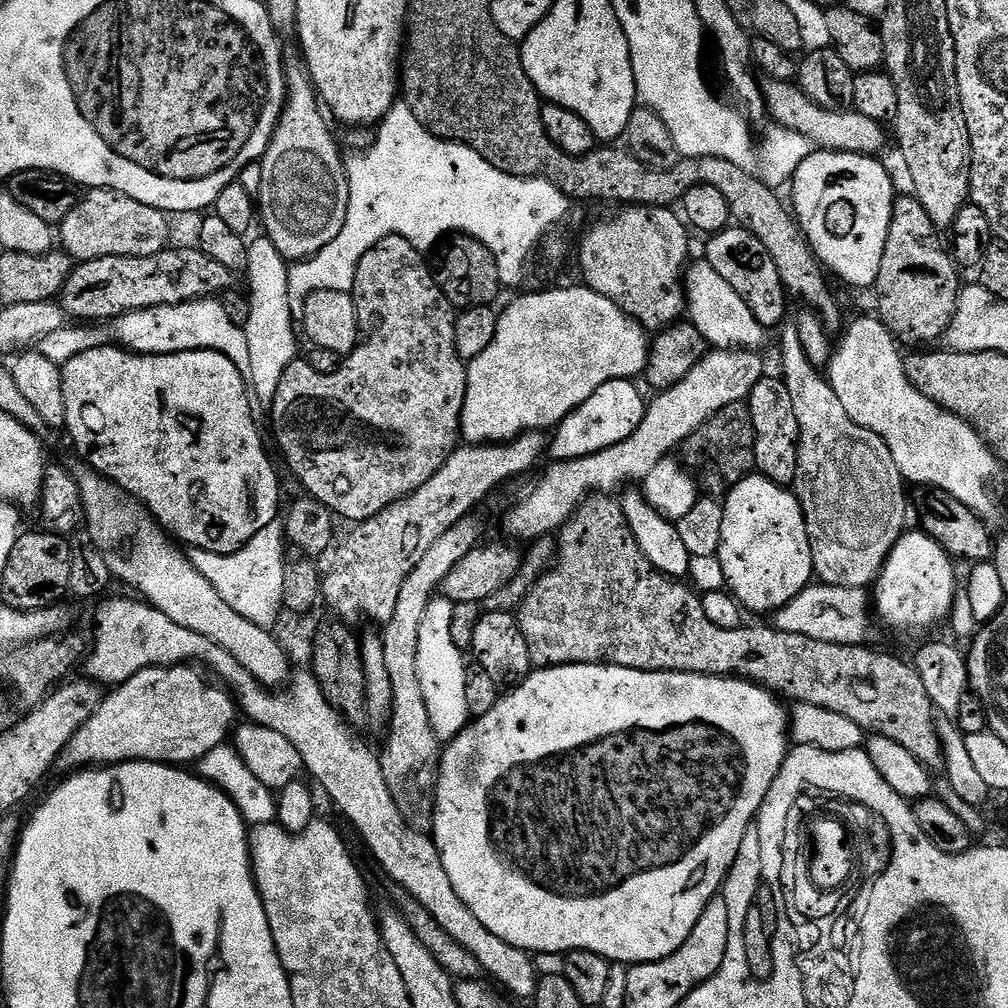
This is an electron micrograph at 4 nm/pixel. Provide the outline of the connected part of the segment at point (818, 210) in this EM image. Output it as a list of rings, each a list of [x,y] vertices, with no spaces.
[[[813,150],[810,158],[806,158],[806,162],[802,162],[802,166],[798,166],[798,170],[794,173],[790,181],[790,189],[792,188],[792,204],[790,200],[790,208],[796,217],[797,224],[800,225],[800,231],[804,233],[804,239],[812,248],[813,256],[820,259],[820,263],[833,277],[837,276],[844,284],[849,284],[852,288],[868,288],[871,289],[875,285],[878,278],[878,266],[882,266],[882,254],[886,250],[886,234],[890,230],[890,222],[892,221],[892,206],[896,202],[898,195],[897,189],[892,189],[892,176],[879,164],[876,156],[864,156],[861,152],[829,152],[827,150]]]

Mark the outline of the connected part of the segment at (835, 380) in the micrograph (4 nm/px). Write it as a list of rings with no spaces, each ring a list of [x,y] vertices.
[[[864,316],[850,324],[843,329],[839,337],[840,344],[838,340],[838,347],[826,365],[826,379],[832,385],[834,394],[838,394],[846,414],[850,414],[850,418],[858,422],[858,426],[878,434],[882,442],[886,442],[895,466],[907,483],[935,487],[950,493],[985,523],[994,524],[1002,514],[996,486],[1004,468],[1003,463],[965,420],[930,402],[926,394],[914,387],[904,369],[905,357],[900,356],[901,349],[896,337],[879,318],[872,317],[871,320],[870,317]]]

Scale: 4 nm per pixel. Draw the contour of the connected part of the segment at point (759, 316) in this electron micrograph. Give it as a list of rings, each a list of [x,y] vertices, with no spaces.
[[[739,226],[724,228],[709,240],[712,241],[709,242],[708,253],[706,253],[708,264],[714,266],[714,270],[718,270],[718,274],[722,274],[726,282],[730,282],[730,286],[734,286],[738,298],[742,298],[742,302],[750,306],[758,323],[766,330],[772,330],[775,324],[783,325],[790,296],[778,274],[778,266],[774,266],[774,258],[770,258],[766,246],[758,242],[753,232],[747,232]]]

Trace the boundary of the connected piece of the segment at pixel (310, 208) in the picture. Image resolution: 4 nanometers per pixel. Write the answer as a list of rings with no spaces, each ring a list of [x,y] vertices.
[[[299,55],[284,57],[284,74],[286,77],[286,103],[284,113],[272,136],[270,146],[259,161],[262,168],[261,190],[254,196],[258,205],[258,220],[264,223],[263,235],[277,247],[288,262],[299,262],[309,256],[317,256],[346,226],[346,214],[350,202],[348,189],[348,170],[345,157],[340,157],[340,148],[324,121],[318,93],[312,86],[308,69]]]

